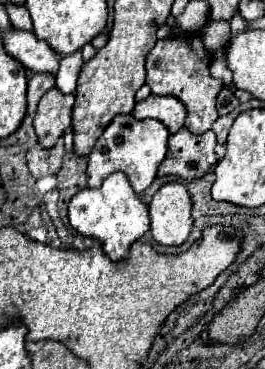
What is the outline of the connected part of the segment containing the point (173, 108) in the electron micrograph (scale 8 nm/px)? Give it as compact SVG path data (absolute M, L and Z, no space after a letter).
M150 94L146 100L136 102L132 116L136 120L144 120L144 118L160 120L162 124L166 124L170 134L176 134L184 126L186 108L174 96L166 96L164 98L164 96Z

